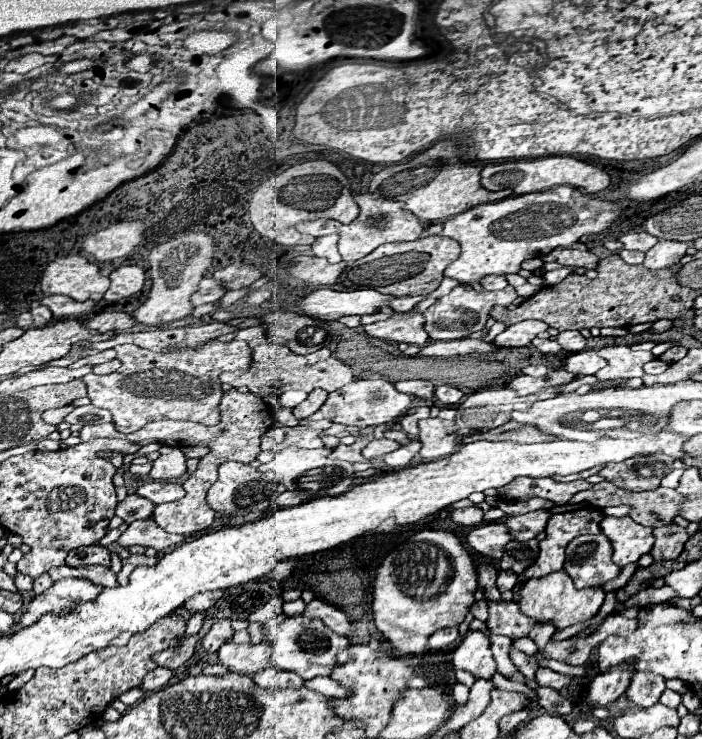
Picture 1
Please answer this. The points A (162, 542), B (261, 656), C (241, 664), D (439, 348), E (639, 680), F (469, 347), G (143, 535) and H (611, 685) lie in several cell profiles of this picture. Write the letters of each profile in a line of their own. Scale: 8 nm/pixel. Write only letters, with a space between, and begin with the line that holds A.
A G
B C
D F
E
H

